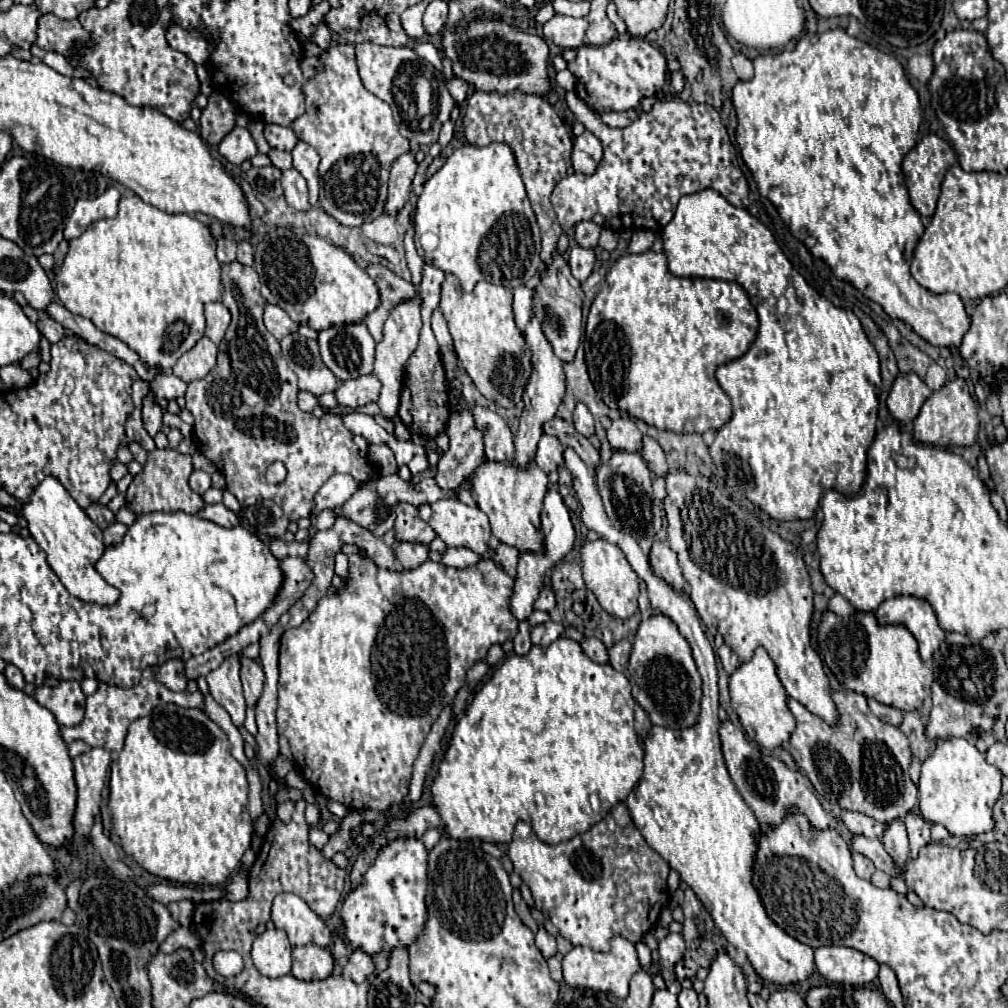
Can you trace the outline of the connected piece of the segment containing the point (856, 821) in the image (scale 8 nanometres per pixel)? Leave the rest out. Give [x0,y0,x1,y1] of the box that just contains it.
[842,811,886,839]

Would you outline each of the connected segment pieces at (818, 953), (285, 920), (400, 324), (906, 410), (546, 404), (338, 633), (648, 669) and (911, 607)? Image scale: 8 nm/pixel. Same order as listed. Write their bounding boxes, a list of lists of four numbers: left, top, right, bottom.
[[814,947,878,987],[272,893,332,947],[374,301,422,419],[886,373,932,425],[514,285,564,465],[276,545,518,811],[630,613,702,729],[878,595,946,661]]

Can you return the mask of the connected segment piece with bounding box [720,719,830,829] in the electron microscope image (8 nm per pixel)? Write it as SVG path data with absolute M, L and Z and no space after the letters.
M728 719L724 723L720 723L720 741L722 741L722 753L724 753L728 773L734 781L738 793L746 801L746 805L754 811L760 825L776 825L778 821L782 821L786 807L796 805L810 819L814 829L826 829L828 827L830 817L824 813L824 809L822 809L820 801L816 799L806 775L802 775L800 771L792 771L790 767L784 765L782 759L764 755Z

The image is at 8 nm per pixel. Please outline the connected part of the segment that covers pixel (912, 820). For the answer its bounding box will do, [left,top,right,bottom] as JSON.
[904,813,930,857]

